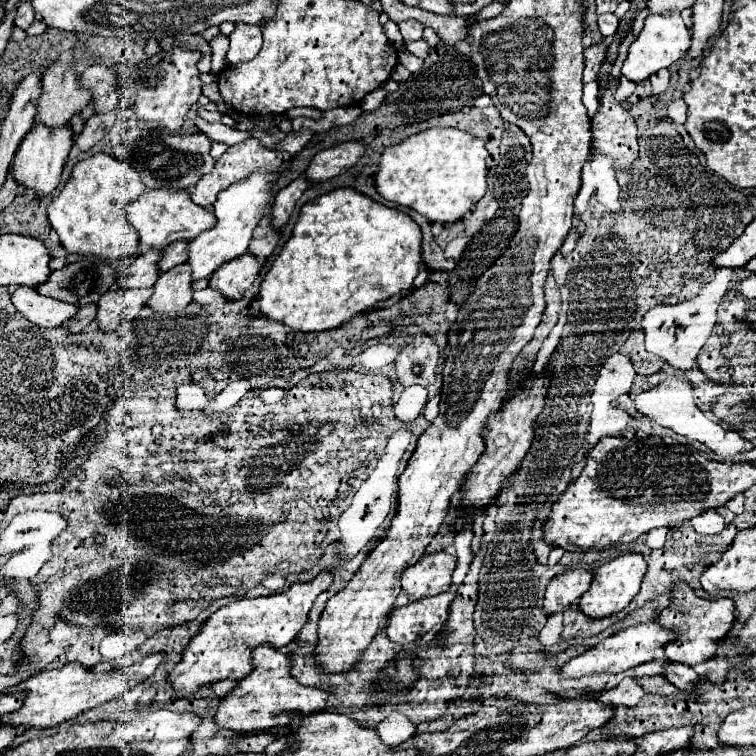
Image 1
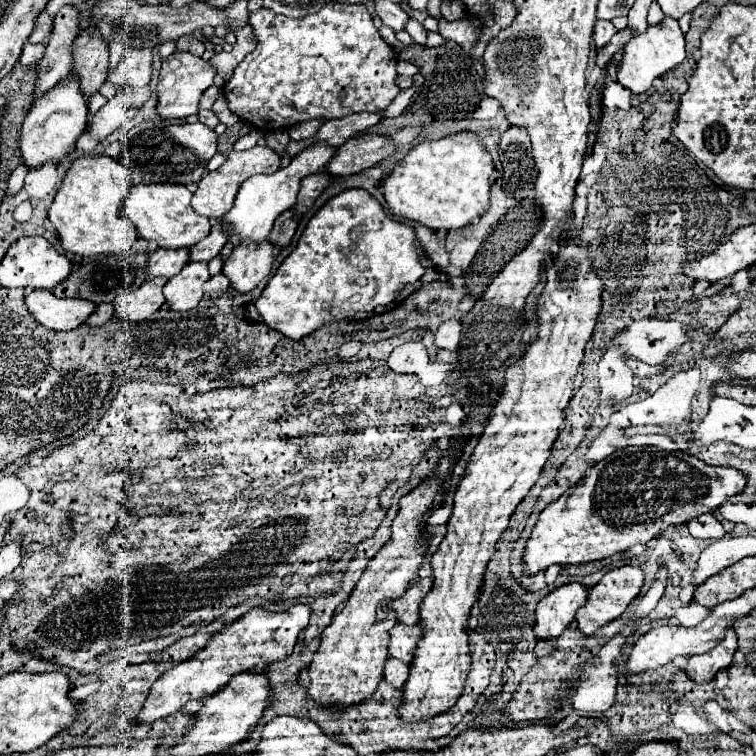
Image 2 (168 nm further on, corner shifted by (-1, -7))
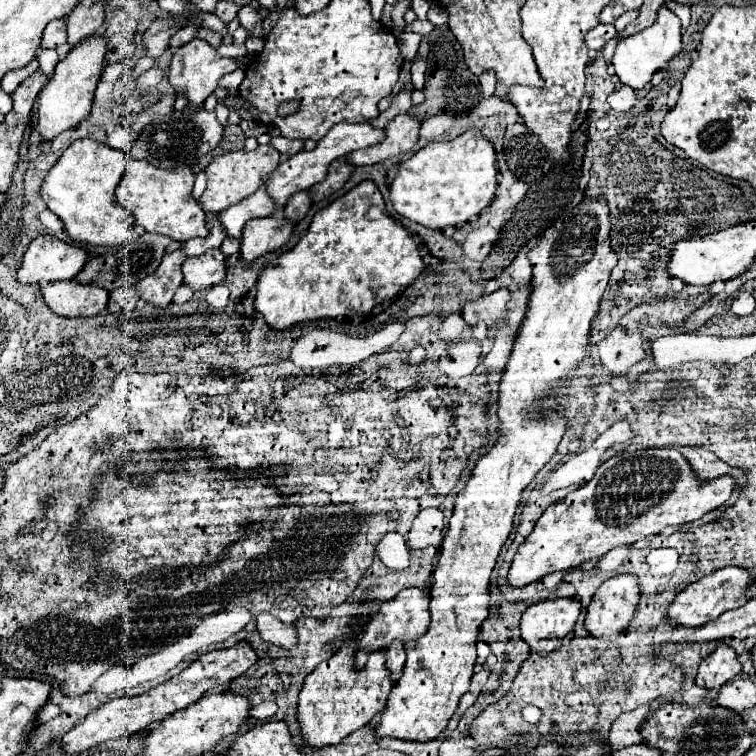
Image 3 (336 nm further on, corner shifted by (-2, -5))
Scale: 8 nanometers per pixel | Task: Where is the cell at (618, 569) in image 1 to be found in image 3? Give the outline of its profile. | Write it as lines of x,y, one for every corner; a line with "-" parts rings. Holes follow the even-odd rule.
615,575
595,591
585,613
589,635
611,637
629,625
639,603
637,583
637,575

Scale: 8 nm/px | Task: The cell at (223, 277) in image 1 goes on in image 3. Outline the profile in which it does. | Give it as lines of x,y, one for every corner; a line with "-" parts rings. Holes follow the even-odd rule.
263,217
263,219
255,219
249,221
243,229
243,237
241,237
241,261
249,267
253,265
259,257
265,257
273,251
277,251
279,247
283,247
293,231
293,223
279,217

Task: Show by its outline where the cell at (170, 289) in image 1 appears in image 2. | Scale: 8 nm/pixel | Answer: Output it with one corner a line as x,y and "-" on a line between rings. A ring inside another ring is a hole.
188,263
178,275
170,277
164,287
164,297
170,309
190,311
204,297
204,283
210,279
208,263

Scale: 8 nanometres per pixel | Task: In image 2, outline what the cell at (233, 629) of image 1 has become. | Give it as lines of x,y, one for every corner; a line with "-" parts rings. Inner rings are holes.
294,605
286,613
268,613
266,609
260,609
260,607
250,609
244,617
226,625
224,631
216,633
210,639
210,643
206,645
206,649
198,651
190,661
178,663
170,671
166,671
152,685
150,695
144,701
144,707
136,719
128,719
124,713
118,711
114,729
124,733
130,729
132,723
152,723
156,719
168,717
168,715
180,711
192,699
202,699
202,697
214,695
238,673
260,671
260,669
264,669
264,665
286,659
292,653
300,631
308,625
308,619
310,619
308,605

